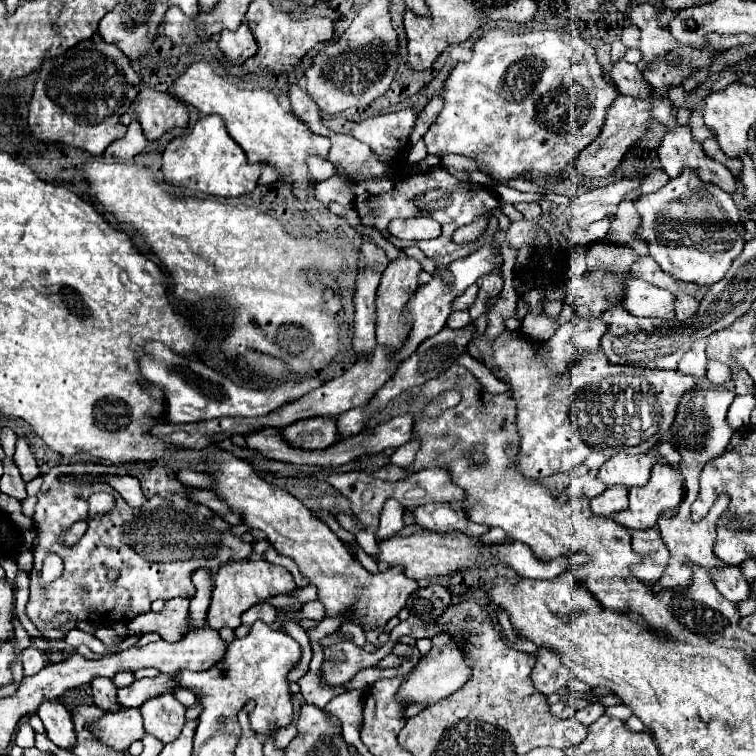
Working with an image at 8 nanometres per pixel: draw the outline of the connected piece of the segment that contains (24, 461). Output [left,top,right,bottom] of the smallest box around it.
[13,438,41,482]

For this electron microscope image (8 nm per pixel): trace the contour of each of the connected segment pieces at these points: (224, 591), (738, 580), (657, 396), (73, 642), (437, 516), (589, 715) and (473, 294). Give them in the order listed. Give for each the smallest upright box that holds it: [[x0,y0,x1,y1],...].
[[207,560,297,630],[707,566,749,602],[469,330,695,478],[65,629,119,656],[415,504,489,536],[575,702,605,726],[451,284,477,312]]

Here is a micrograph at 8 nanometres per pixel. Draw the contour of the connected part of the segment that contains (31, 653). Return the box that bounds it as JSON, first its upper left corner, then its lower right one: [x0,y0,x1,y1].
[23,648,45,676]

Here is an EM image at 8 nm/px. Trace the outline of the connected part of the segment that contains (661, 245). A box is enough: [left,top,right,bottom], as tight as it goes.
[635,172,745,286]

